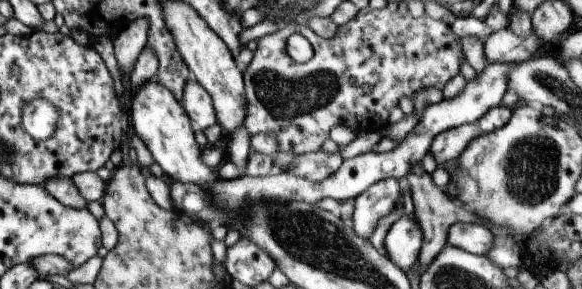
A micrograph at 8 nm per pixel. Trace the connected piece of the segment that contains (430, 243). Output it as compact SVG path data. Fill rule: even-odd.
M420 164L412 166L410 171L405 175L405 178L410 187L415 221L419 225L423 237L422 245L418 252L419 256L417 257L417 260L421 263L420 272L422 273L432 259L434 259L434 256L445 246L446 230L453 223L478 222L486 227L488 227L488 225L467 209L464 209L457 200L448 198L444 191L434 185L430 178L430 174L425 173Z

